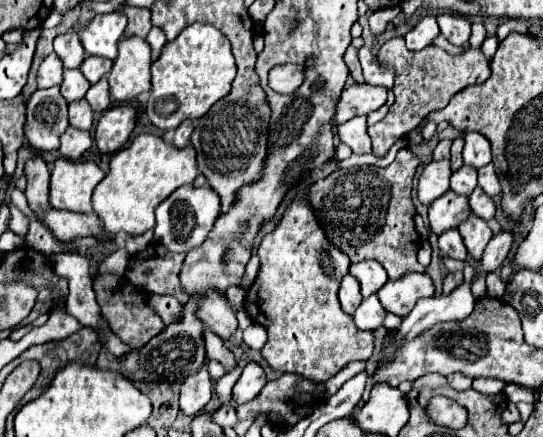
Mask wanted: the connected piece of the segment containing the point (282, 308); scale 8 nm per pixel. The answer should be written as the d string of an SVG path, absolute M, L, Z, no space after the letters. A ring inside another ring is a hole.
M301 189L297 193L297 197L283 213L279 225L261 239L257 255L261 259L261 269L249 293L245 295L245 311L251 317L251 321L267 329L267 343L263 345L261 355L273 371L297 373L313 383L323 383L329 377L333 377L337 371L341 371L347 363L367 361L371 357L373 333L359 331L353 323L353 317L343 313L337 299L339 283L349 273L351 261L325 237L313 213L313 207L309 205L307 189Z

